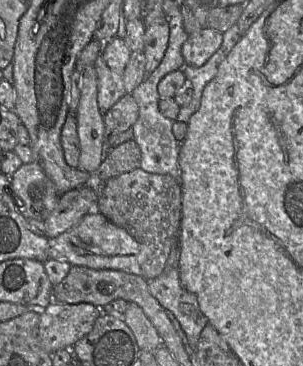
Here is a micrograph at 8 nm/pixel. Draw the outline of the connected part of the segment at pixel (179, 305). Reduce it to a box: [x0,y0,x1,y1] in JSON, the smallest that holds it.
[147,267,209,345]

